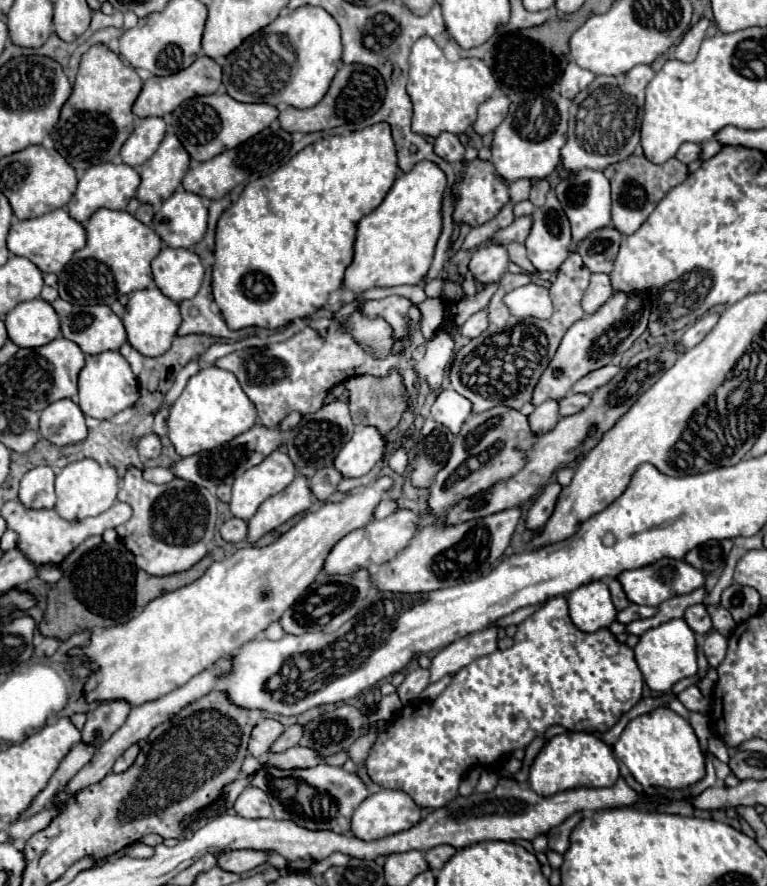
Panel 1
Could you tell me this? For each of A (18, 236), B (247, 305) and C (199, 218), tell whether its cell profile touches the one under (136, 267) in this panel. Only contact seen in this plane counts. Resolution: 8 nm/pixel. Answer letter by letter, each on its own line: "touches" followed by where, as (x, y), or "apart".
A: touches (77, 250)
B: apart
C: touches (158, 234)

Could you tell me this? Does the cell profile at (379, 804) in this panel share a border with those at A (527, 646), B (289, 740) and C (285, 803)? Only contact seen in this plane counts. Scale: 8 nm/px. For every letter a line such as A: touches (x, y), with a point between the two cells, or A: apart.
A: touches (406, 794)
B: apart
C: touches (353, 812)

